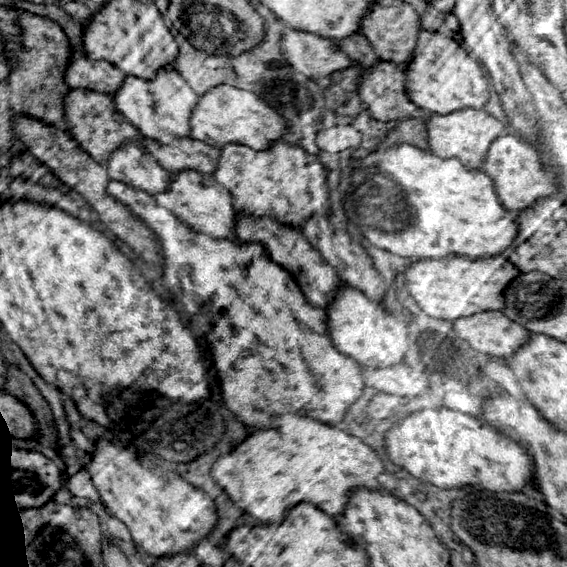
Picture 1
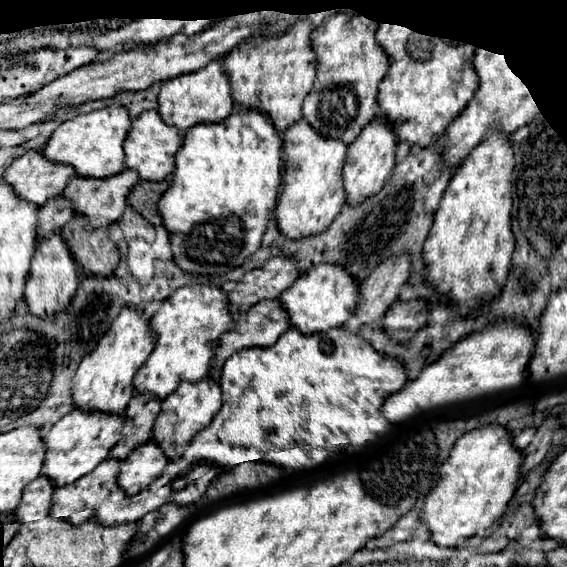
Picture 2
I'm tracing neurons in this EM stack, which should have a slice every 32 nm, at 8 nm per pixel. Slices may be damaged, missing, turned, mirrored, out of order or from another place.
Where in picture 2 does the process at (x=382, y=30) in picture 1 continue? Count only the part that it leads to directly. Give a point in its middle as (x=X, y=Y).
(x=36, y=178)

